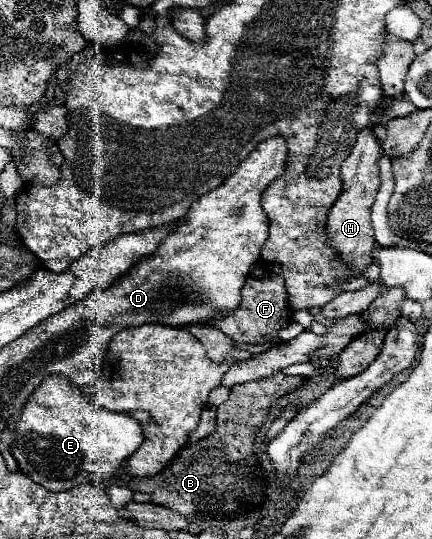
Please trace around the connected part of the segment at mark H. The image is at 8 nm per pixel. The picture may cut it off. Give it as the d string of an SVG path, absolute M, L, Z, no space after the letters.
M373 127L363 129L357 135L357 141L341 167L343 193L335 201L335 205L329 209L329 221L327 221L329 243L335 247L339 257L357 271L367 269L367 265L373 261L373 249L377 247L377 243L373 241L373 225L371 225L369 209L373 205L373 197L375 197L377 185L379 185L377 161L381 157L383 157L383 147L381 147L381 141L377 141L377 137L375 137Z

